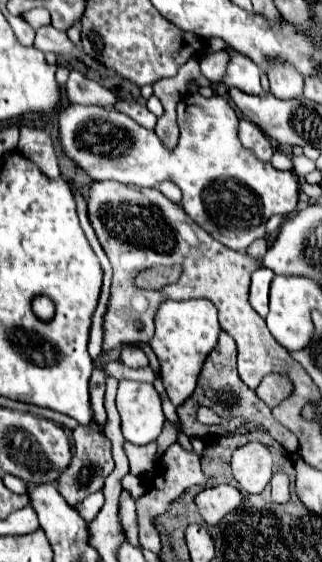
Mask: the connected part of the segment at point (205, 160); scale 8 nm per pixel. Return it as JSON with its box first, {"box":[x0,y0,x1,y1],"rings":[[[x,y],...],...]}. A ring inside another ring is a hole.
{"box":[59,93,299,251],"rings":[[[199,93],[185,95],[177,103],[177,125],[181,131],[179,143],[173,151],[169,151],[151,129],[139,127],[139,123],[119,111],[107,111],[105,107],[95,105],[65,105],[59,111],[59,143],[65,155],[95,181],[111,179],[141,187],[157,187],[163,179],[175,181],[183,191],[185,213],[213,239],[233,251],[245,251],[255,239],[261,239],[271,215],[295,211],[299,201],[299,181],[291,171],[277,171],[271,163],[259,161],[253,151],[247,151],[247,147],[239,143],[239,119],[223,97],[213,95],[207,99]]]}

